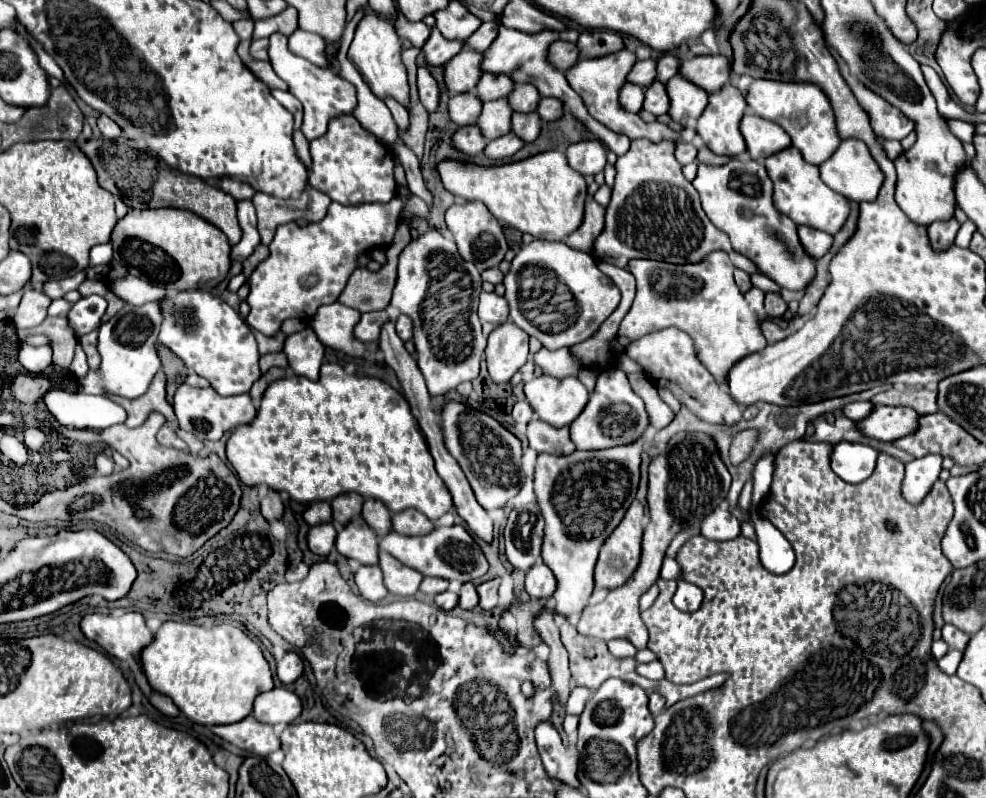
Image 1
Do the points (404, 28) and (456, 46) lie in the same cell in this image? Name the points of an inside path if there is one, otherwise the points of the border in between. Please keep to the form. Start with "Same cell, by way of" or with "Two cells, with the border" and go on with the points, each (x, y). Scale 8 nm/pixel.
Two cells, with the border (421, 50), (422, 47), (424, 47), (424, 45), (426, 44), (426, 41), (430, 38), (431, 28)

